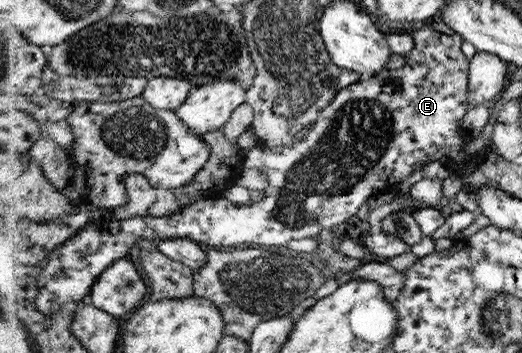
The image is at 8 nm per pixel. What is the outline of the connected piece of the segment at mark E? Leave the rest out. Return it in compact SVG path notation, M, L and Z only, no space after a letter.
M440 19L431 20L430 22L424 22L419 24L417 27L410 30L410 35L413 36L413 41L415 46L411 51L407 52L405 56L405 64L403 66L394 69L394 70L383 70L379 72L378 75L374 77L364 76L357 83L348 86L344 90L340 90L337 95L335 95L333 101L325 109L321 111L318 119L314 123L314 126L308 131L305 135L303 141L295 143L295 147L275 147L274 149L263 148L256 146L250 149L245 149L245 163L243 168L255 168L261 171L266 179L269 181L267 187L264 189L265 194L263 198L254 199L251 203L245 205L238 205L221 196L216 196L213 198L207 198L193 202L189 206L185 206L183 210L173 214L173 216L135 216L129 219L117 220L114 218L103 219L102 223L97 223L97 225L91 223L83 231L79 232L69 238L63 246L57 248L57 250L49 254L49 258L42 265L43 272L39 276L39 286L41 287L41 292L37 296L37 307L45 313L45 315L57 315L57 313L65 313L68 310L71 310L73 307L76 307L79 304L79 301L83 301L87 295L92 295L93 287L95 283L98 283L98 278L114 265L115 262L118 262L122 258L127 258L131 255L137 253L137 245L139 241L143 239L149 239L155 242L158 246L163 239L183 239L183 237L193 239L197 243L207 243L210 248L212 247L227 247L227 248L238 248L243 247L243 245L261 245L261 247L278 247L285 246L287 243L293 240L300 240L305 238L314 238L316 239L319 233L322 233L325 230L332 230L333 225L341 225L345 219L349 219L351 215L357 213L357 209L369 199L369 197L376 197L377 195L383 192L383 189L389 185L389 181L401 181L407 176L414 173L415 168L419 168L419 165L423 164L425 160L431 161L441 161L443 157L449 157L453 161L457 161L457 166L451 168L454 174L461 174L463 172L467 173L473 170L475 167L479 167L479 163L482 162L483 157L481 154L471 155L465 154L465 137L461 133L461 127L459 127L459 121L465 123L467 110L470 109L469 104L469 73L470 73L470 60L461 52L461 44L463 43L462 36L458 32L453 31L451 27L443 24Z

